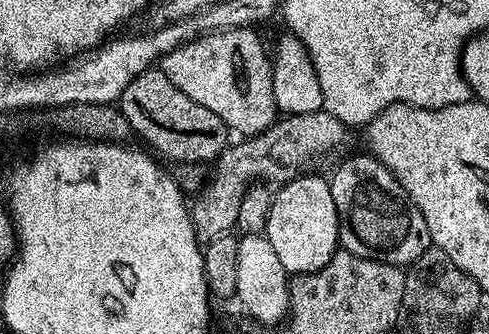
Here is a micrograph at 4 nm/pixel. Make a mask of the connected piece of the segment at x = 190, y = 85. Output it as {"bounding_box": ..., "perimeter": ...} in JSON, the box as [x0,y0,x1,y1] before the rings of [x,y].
{"bounding_box":[161,26,281,136],"perimeter":[[[250,26],[233,28],[232,30],[214,30],[212,34],[202,34],[183,46],[178,46],[161,60],[163,75],[169,84],[181,88],[189,100],[197,100],[197,104],[209,108],[209,112],[217,112],[228,131],[239,133],[239,136],[250,136],[265,132],[280,117],[281,111],[275,102],[273,90],[272,55],[263,47],[259,39],[258,29]]]}

